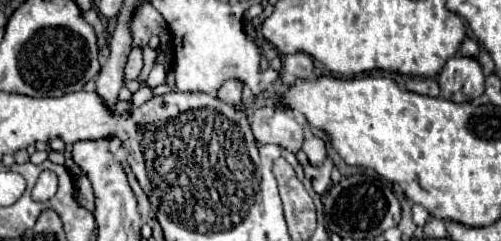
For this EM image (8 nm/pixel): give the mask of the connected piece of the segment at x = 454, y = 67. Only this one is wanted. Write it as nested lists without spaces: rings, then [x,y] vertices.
[[[451,58],[437,76],[441,96],[451,102],[467,102],[485,92],[485,76],[475,58]]]

